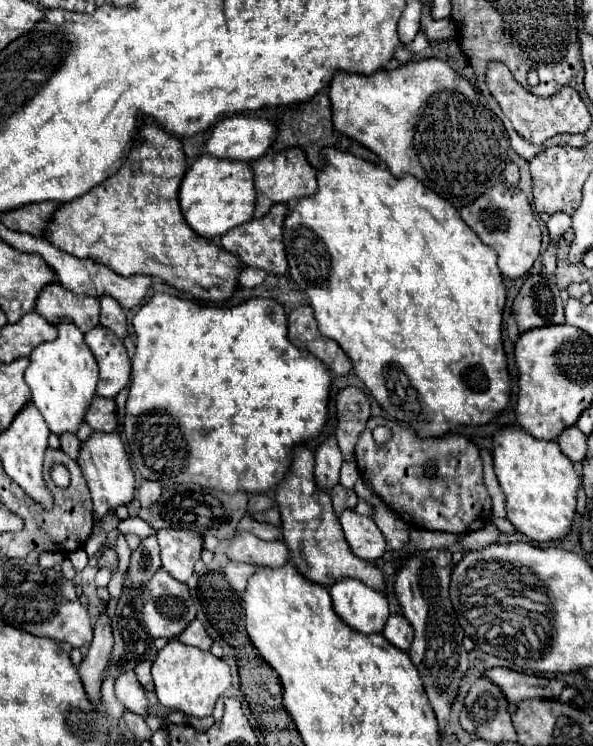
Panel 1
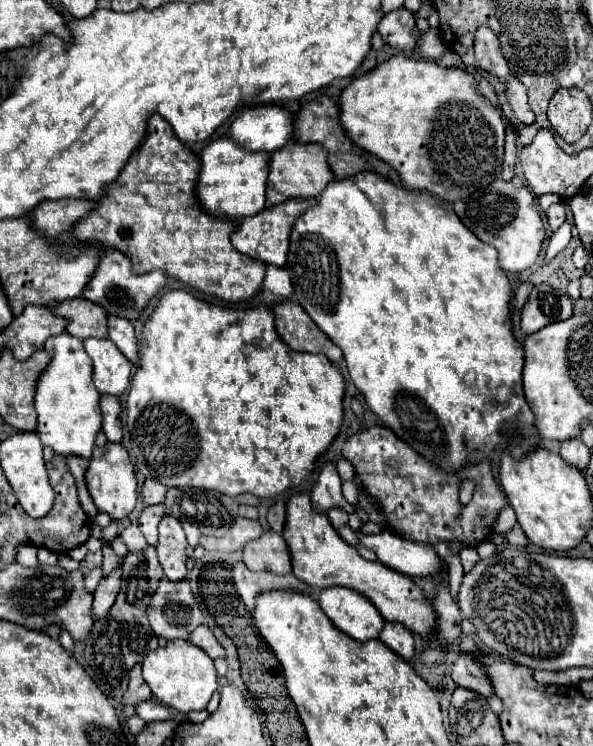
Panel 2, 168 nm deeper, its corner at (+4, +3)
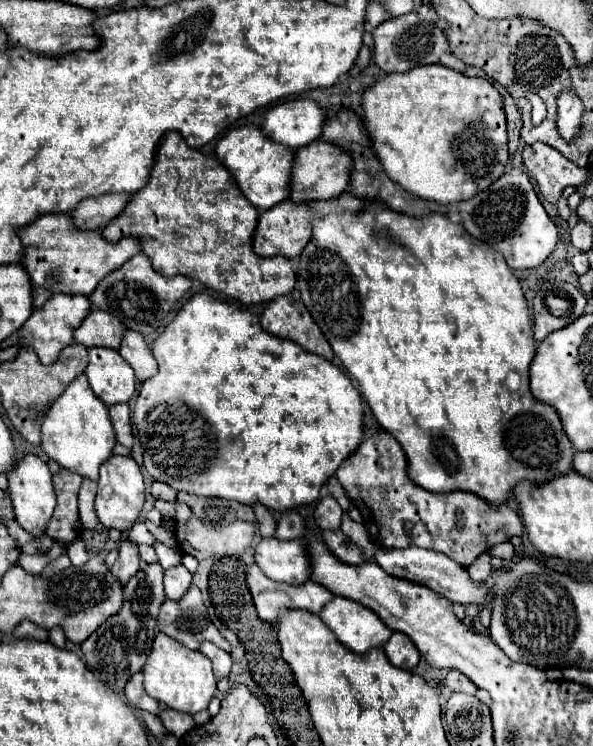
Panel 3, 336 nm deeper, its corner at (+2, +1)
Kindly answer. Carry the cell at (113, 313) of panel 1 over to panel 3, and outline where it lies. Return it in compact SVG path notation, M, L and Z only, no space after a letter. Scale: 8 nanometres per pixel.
M127 329L127 335L123 335L123 343L119 347L119 353L133 367L139 381L145 381L155 375L157 361L153 359L151 349L143 341L143 335L139 335L137 331Z

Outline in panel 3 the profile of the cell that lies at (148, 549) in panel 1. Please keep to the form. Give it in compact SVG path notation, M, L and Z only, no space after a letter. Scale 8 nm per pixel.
M149 563L139 569L123 587L123 607L111 619L107 619L87 641L81 643L87 667L91 673L115 693L121 693L131 675L143 669L147 655L155 639L155 619L159 605L165 601L163 593L163 569L159 563Z

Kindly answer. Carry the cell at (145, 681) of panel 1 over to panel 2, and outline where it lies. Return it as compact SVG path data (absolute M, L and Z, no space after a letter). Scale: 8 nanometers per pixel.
M135 665L129 673L129 687L123 695L123 705L137 705L147 699L151 699L151 689L141 677L141 665Z

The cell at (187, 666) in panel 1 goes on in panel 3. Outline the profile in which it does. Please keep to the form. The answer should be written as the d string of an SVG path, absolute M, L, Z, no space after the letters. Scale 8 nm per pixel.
M159 633L155 637L155 643L153 643L153 649L143 667L143 673L145 673L143 685L151 697L161 701L169 709L177 709L177 711L183 711L189 715L205 711L211 697L217 691L217 679L213 675L211 661L201 651L183 647L179 641L167 637L163 633Z

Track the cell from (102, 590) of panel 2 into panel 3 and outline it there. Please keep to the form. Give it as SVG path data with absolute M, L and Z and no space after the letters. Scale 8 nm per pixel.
M125 541L119 547L119 557L115 561L115 565L111 567L111 573L115 575L115 579L119 579L119 583L127 583L127 579L131 579L135 573L139 571L139 553L137 553L137 545L131 545L129 541Z

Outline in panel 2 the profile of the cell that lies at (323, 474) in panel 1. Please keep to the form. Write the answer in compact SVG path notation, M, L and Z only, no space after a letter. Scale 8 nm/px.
M331 463L321 469L319 479L317 479L317 483L313 485L313 491L311 491L311 501L313 501L313 507L319 513L327 513L333 507L339 507L347 513L355 511L341 495L341 479L337 475L335 465L331 465Z

